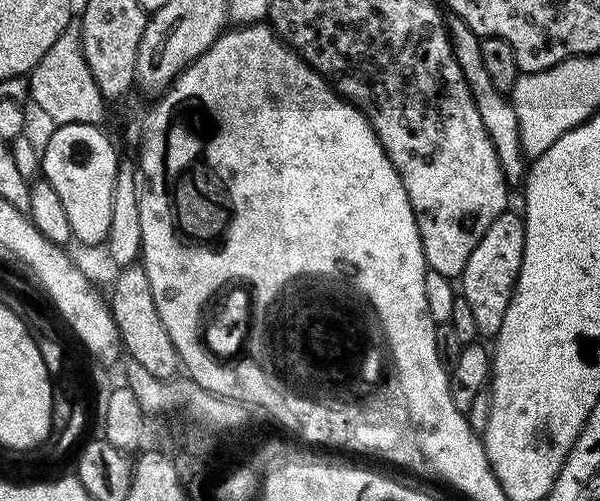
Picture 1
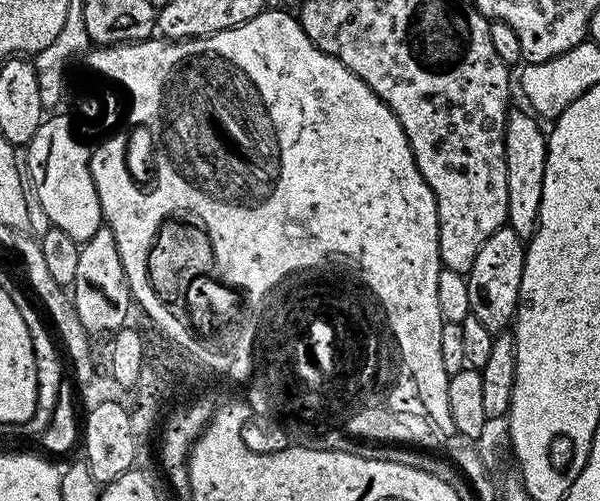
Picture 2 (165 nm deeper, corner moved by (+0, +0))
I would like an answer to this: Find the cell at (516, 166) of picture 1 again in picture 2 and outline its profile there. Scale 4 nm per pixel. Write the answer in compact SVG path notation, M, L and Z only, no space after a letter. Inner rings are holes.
M509 111L508 120L504 123L504 149L506 150L506 206L508 207L507 227L518 234L525 242L532 239L540 221L542 210L542 182L546 178L546 158L548 157L548 137L545 129L540 129L541 121L531 111Z

